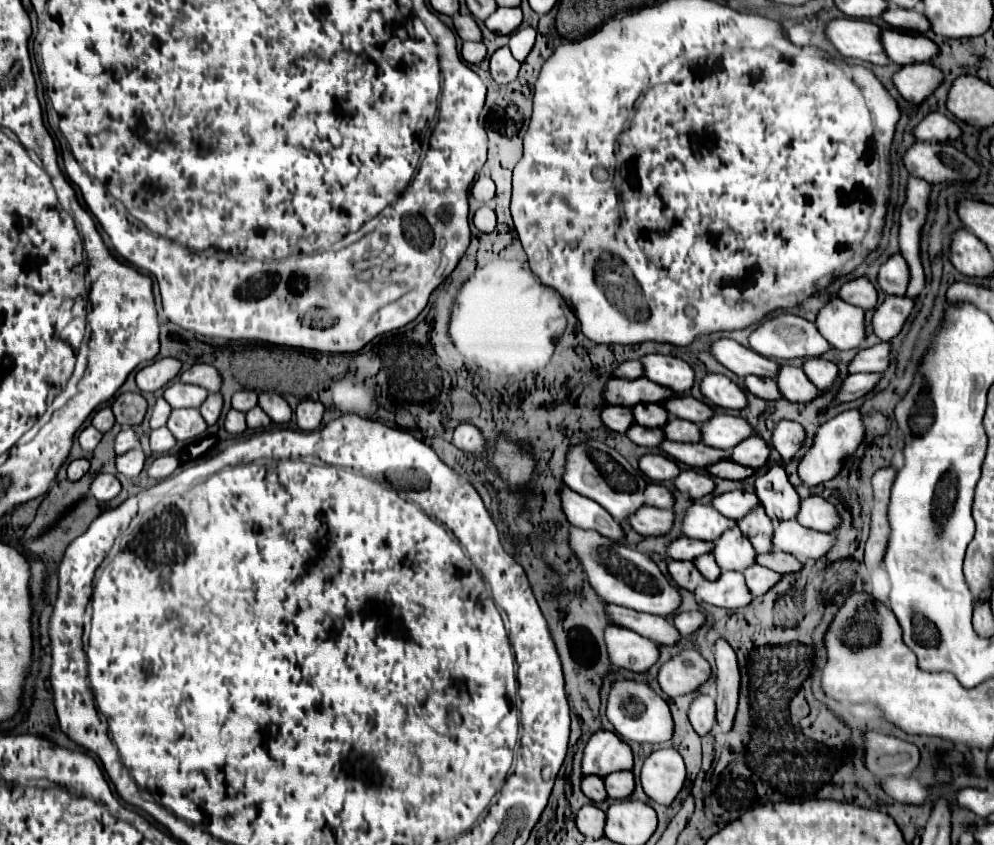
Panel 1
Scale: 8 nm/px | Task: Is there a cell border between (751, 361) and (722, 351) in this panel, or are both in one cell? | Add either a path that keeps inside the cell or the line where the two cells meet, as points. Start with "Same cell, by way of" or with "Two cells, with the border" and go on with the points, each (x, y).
Same cell, by way of (736, 352)

